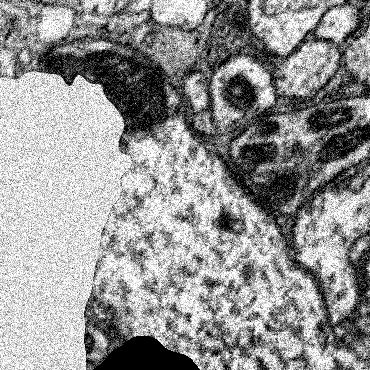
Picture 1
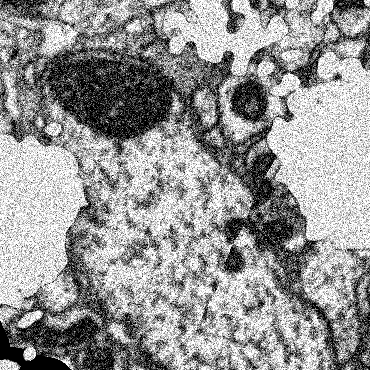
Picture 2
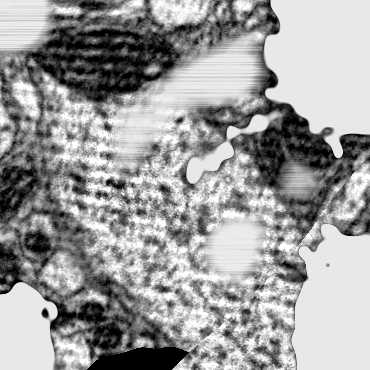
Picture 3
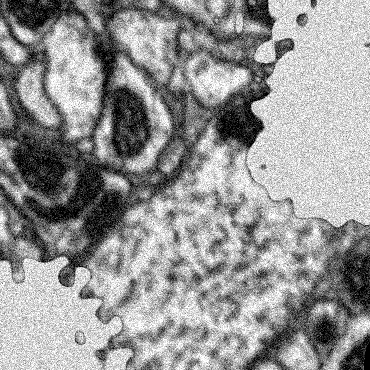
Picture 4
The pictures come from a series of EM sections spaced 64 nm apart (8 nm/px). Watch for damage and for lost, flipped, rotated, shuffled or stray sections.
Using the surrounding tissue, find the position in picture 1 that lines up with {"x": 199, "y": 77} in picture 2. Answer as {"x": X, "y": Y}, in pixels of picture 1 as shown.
{"x": 191, "y": 63}

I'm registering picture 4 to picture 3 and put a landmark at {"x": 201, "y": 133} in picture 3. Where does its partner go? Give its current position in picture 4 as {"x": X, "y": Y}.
{"x": 174, "y": 193}

